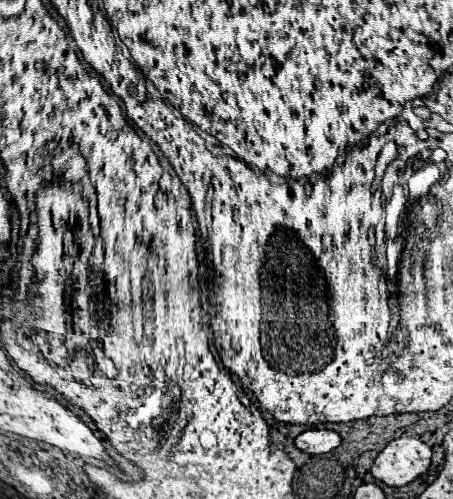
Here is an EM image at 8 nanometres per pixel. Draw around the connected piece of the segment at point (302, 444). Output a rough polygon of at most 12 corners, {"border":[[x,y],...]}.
{"border":[[306,430],[296,448],[308,454],[326,454],[342,442],[334,430]]}

